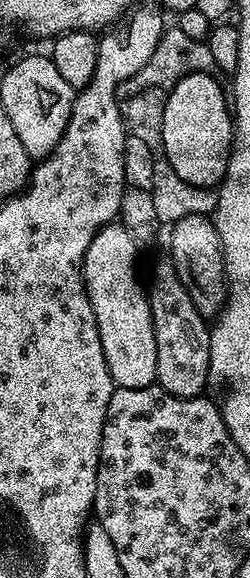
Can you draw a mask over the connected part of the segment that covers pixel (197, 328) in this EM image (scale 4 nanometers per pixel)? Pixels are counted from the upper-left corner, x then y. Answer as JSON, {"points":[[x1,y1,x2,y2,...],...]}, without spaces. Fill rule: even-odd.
{"points":[[164,262,147,280,151,318,155,330,155,350,157,351,157,384,175,394,180,400,190,400,206,391,205,383,211,380,209,375,209,333,210,325,206,317,195,310,191,294,183,286,179,274,172,263]]}

